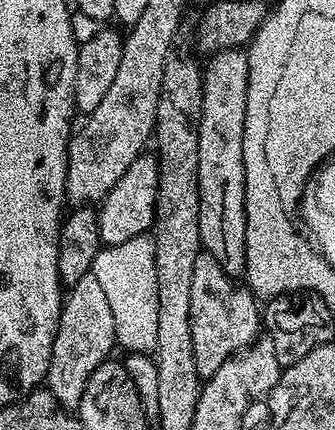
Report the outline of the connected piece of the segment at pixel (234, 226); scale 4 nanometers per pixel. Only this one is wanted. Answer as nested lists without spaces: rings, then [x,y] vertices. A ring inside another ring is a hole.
[[[228,47],[208,56],[201,76],[203,101],[197,121],[197,188],[199,189],[199,237],[202,248],[227,274],[237,277],[245,270],[245,170],[243,125],[247,113],[249,56]]]

